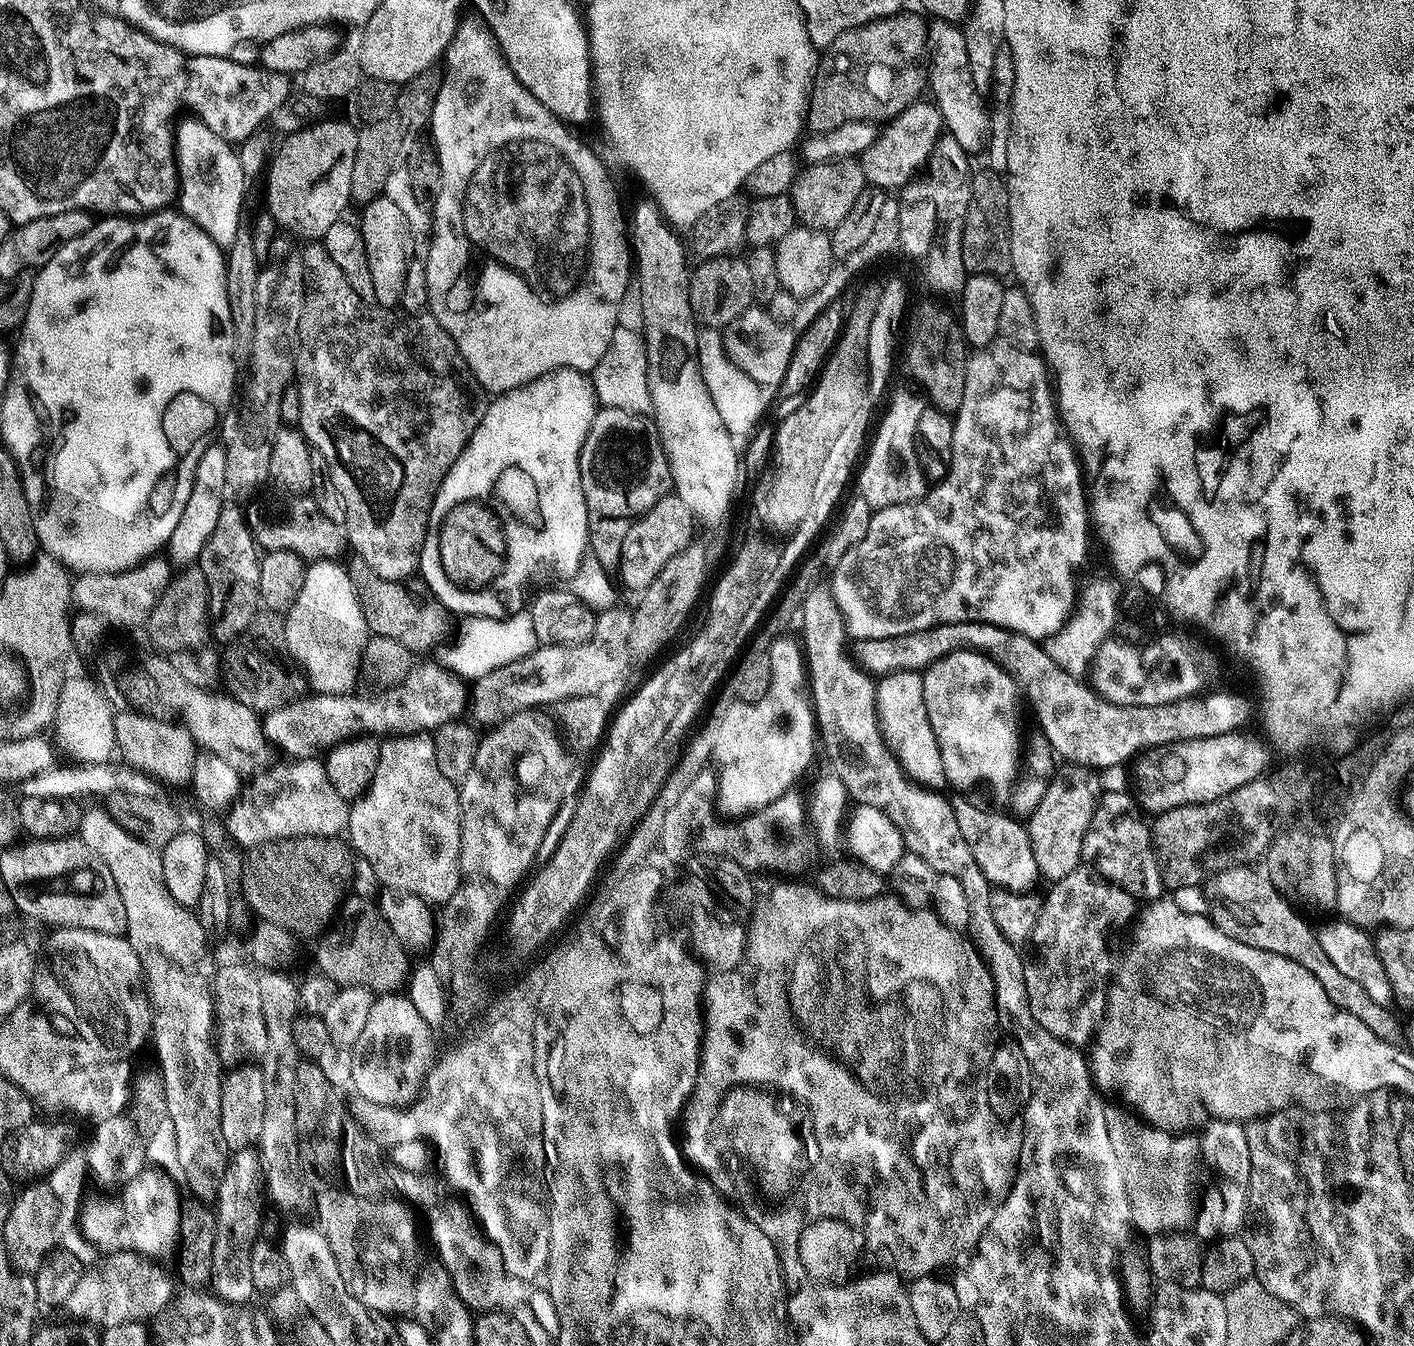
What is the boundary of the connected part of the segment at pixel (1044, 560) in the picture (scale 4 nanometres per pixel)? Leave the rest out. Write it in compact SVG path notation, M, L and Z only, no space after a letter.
M997 338L991 344L977 347L969 355L962 406L954 413L952 461L947 476L933 483L925 496L914 504L875 509L870 518L870 530L866 530L866 538L850 546L850 550L846 550L846 554L842 554L840 561L831 569L830 591L844 619L847 635L853 641L894 638L902 634L914 634L918 630L930 630L943 624L978 622L1008 628L1032 640L1043 642L1064 626L1073 611L1074 601L1078 596L1078 582L1076 586L1076 576L1072 573L1072 568L1083 562L1084 555L1088 552L1088 536L1090 540L1090 504L1086 499L1082 465L1071 439L1062 431L1054 392L1050 387L1050 373L1043 359L1035 351L1016 348L1007 340Z

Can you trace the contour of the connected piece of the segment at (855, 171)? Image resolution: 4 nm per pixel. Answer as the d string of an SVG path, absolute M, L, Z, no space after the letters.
M855 159L829 160L827 164L808 164L796 176L790 189L792 208L797 221L805 228L817 228L819 232L831 233L832 229L850 214L850 206L858 202L858 194L866 191L866 181Z

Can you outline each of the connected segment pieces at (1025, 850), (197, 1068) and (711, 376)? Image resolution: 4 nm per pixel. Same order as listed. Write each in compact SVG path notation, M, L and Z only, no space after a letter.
M968 804L957 811L956 817L960 823L966 842L972 845L974 862L978 862L978 870L986 874L988 883L993 888L1005 888L1011 892L1031 893L1036 880L1041 879L1038 862L1034 862L1034 850L1030 846L1028 829L1020 824L1015 815L1003 816L1000 812L987 812L984 808L975 808Z
M100 810L100 812L85 811L80 818L78 836L79 839L83 840L86 846L90 846L90 850L93 854L100 857L100 861L104 863L106 870L110 870L110 874L114 878L114 886L118 886L118 894L122 894L122 906L126 906L126 926L128 927L126 939L130 942L134 954L138 954L140 970L144 974L144 987L147 988L148 1000L152 1003L152 1031L150 1033L150 1040L151 1043L156 1043L156 1056L160 1059L158 1076L162 1081L162 1099L164 1098L163 1111L174 1121L175 1141L177 1142L177 1148L174 1151L176 1164L180 1167L181 1174L184 1175L185 1186L192 1191L189 1193L191 1193L195 1199L205 1202L215 1201L216 1196L219 1194L219 1186L222 1184L222 1176L226 1173L230 1151L222 1134L222 1065L220 1063L220 1054L217 1052L214 1043L214 1017L212 1015L212 998L210 993L214 963L212 964L212 956L208 953L210 937L208 933L202 930L200 918L196 915L195 911L191 908L182 907L170 894L170 890L164 881L160 852L157 851L157 849L151 848L149 844L144 844L138 838L134 838L126 830L122 830L122 826L118 826L118 822L111 820L110 817L108 817L107 811L104 810Z
M701 327L696 338L696 357L702 370L702 378L706 384L706 390L710 390L710 398L714 406L718 406L718 414L722 414L722 422L726 430L734 438L740 436L751 437L756 423L764 416L764 392L765 389L750 374L738 370L734 362L724 350L724 341L721 333L715 328Z

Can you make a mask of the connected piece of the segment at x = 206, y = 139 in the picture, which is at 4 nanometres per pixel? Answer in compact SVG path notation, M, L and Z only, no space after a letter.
M181 119L174 128L176 170L178 173L178 208L185 216L190 217L221 250L226 250L232 245L238 230L242 226L240 211L244 208L246 177L240 165L237 149L229 141L223 140L218 134L214 134L214 130L207 128L200 119L188 119L192 120Z

